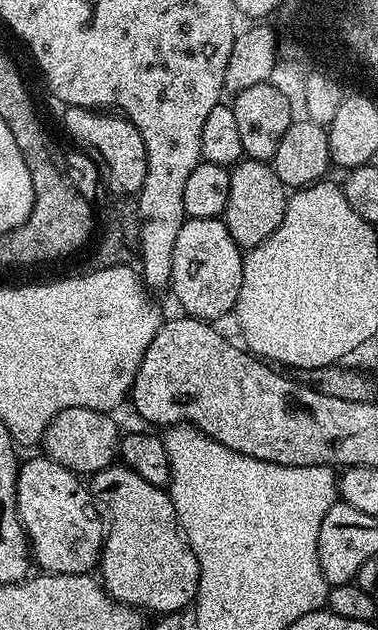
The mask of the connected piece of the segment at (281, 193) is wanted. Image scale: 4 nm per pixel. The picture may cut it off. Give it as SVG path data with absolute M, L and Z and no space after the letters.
M249 157L236 162L229 180L227 208L221 215L229 228L229 236L233 236L241 248L250 248L269 240L285 216L288 197L288 187L283 185L270 162L258 162Z

